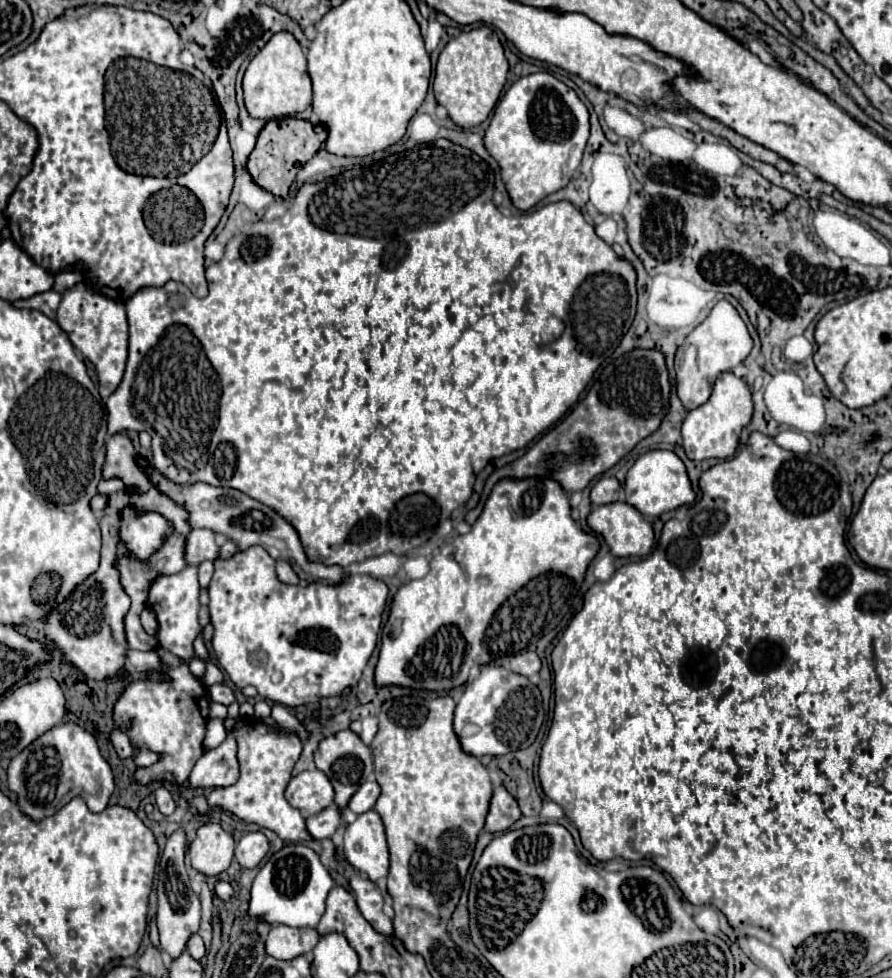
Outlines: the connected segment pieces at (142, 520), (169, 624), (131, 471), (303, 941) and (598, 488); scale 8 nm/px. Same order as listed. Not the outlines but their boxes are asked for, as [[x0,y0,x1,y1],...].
[[119,505,173,561],[149,565,201,659],[103,435,151,491],[267,925,319,959],[591,477,621,505]]

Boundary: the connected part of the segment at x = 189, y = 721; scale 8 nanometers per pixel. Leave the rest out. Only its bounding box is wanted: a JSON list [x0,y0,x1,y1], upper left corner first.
[115,665,209,785]

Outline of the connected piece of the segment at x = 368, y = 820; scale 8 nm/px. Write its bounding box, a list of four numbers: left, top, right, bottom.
[345,811,389,881]

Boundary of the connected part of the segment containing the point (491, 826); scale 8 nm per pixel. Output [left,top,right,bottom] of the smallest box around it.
[485,785,521,833]

